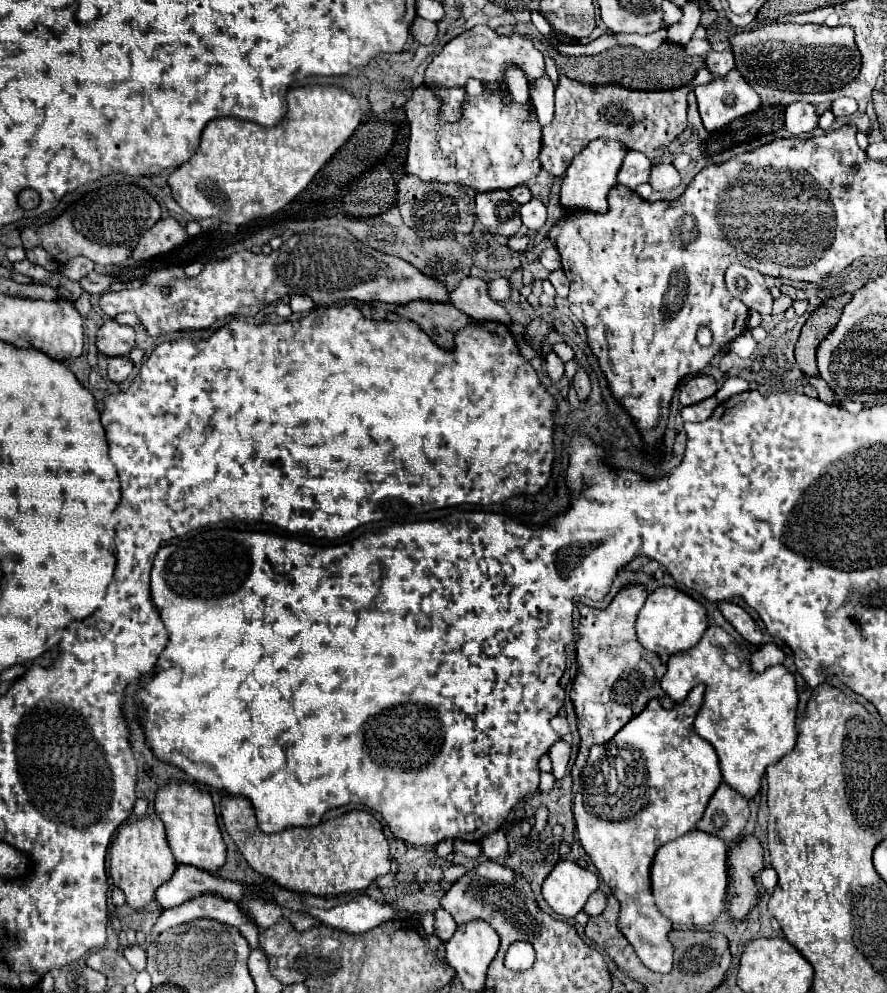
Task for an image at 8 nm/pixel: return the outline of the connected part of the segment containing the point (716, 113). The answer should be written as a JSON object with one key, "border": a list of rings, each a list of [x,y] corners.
{"border":[[[737,69],[703,87],[695,87],[695,95],[707,131],[717,131],[727,123],[753,113],[761,105],[755,89],[737,73]]]}

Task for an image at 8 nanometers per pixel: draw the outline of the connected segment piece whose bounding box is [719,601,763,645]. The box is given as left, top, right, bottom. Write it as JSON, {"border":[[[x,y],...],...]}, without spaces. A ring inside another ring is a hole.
{"border":[[[719,603],[719,611],[723,613],[723,617],[735,627],[735,631],[747,639],[749,643],[753,645],[761,645],[761,639],[763,639],[763,633],[759,629],[759,625],[751,619],[751,615],[741,609],[739,605],[733,605],[733,603]]]}

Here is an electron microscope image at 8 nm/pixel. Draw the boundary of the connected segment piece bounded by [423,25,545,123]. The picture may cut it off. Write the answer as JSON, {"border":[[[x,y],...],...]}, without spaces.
{"border":[[[475,25],[473,29],[461,33],[453,41],[449,41],[439,55],[433,57],[431,65],[425,71],[423,85],[433,89],[437,99],[441,101],[439,107],[439,119],[443,123],[457,123],[463,115],[463,103],[465,103],[465,85],[467,77],[475,77],[481,83],[505,83],[507,67],[517,67],[525,73],[529,85],[535,85],[537,77],[545,75],[545,63],[543,55],[535,49],[531,39],[521,37],[519,33],[513,35],[497,35],[487,25]]]}

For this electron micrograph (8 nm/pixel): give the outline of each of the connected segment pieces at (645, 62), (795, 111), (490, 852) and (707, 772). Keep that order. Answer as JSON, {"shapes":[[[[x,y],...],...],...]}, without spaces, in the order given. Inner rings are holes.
{"shapes":[[[[667,41],[651,53],[645,53],[633,45],[615,45],[607,49],[605,53],[591,55],[591,57],[561,57],[561,55],[555,57],[553,53],[553,59],[557,63],[557,71],[575,81],[589,83],[589,85],[611,83],[611,85],[621,85],[621,87],[635,89],[635,91],[677,89],[681,85],[691,83],[695,73],[705,65],[703,57],[689,57],[685,55],[681,45],[673,45],[673,43],[669,45]]],[[[797,101],[785,107],[785,129],[791,135],[809,133],[817,127],[817,119],[819,115],[815,113],[815,107],[805,101]]],[[[493,831],[489,835],[485,835],[485,839],[481,841],[481,851],[489,857],[489,859],[499,859],[503,855],[507,855],[507,841],[505,841],[505,833],[503,831]]],[[[697,685],[683,703],[677,703],[669,711],[661,707],[659,699],[651,699],[645,711],[633,717],[609,743],[589,749],[587,765],[581,771],[581,789],[577,791],[573,803],[579,841],[601,873],[603,881],[611,887],[613,895],[621,903],[619,929],[633,945],[641,963],[657,973],[671,971],[673,945],[667,939],[667,933],[671,931],[671,921],[657,911],[649,889],[649,867],[653,855],[663,843],[683,837],[685,833],[695,829],[711,795],[723,781],[717,753],[705,739],[701,739],[693,731],[693,721],[703,707],[703,693],[705,687]]]]}

